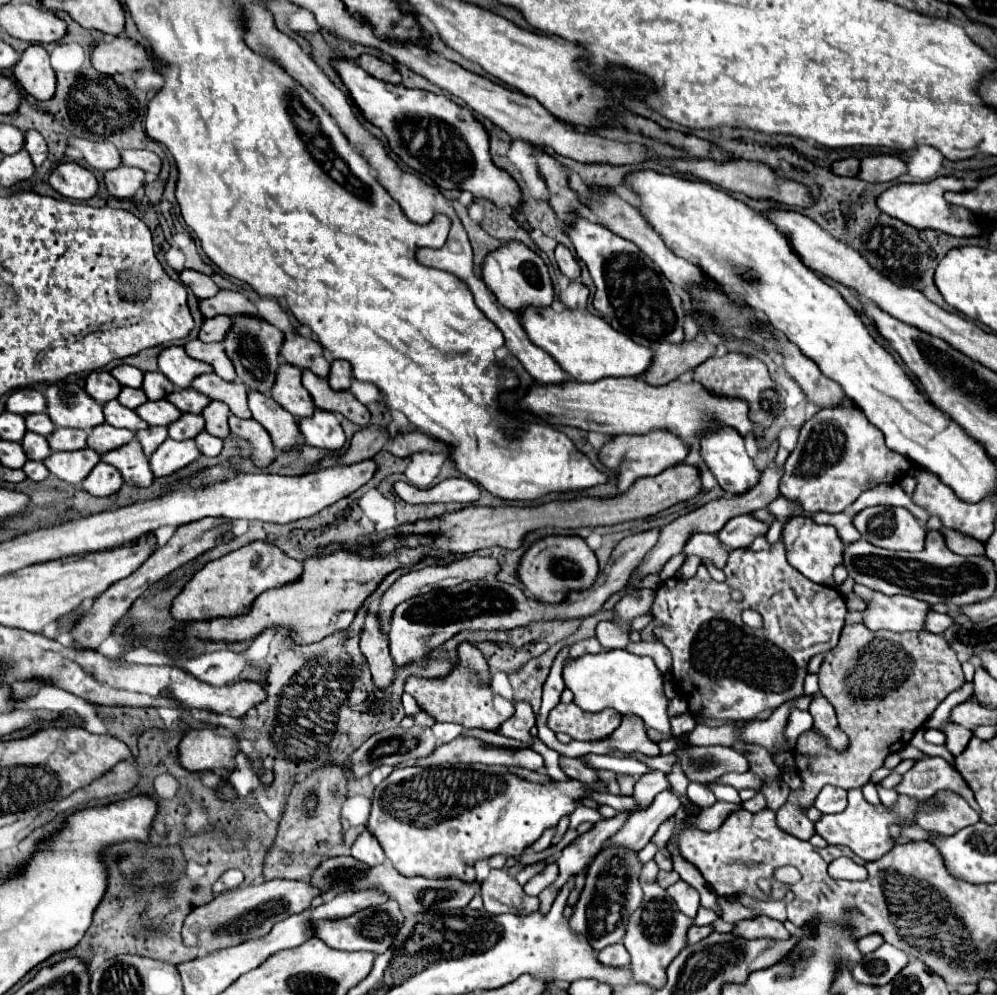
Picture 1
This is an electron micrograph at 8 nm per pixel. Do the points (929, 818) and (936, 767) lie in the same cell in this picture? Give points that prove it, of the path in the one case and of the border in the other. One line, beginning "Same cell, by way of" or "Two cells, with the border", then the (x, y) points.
Two cells, with the border (933, 798), (939, 792), (957, 793), (963, 797), (963, 800), (968, 802), (972, 809), (983, 816)

